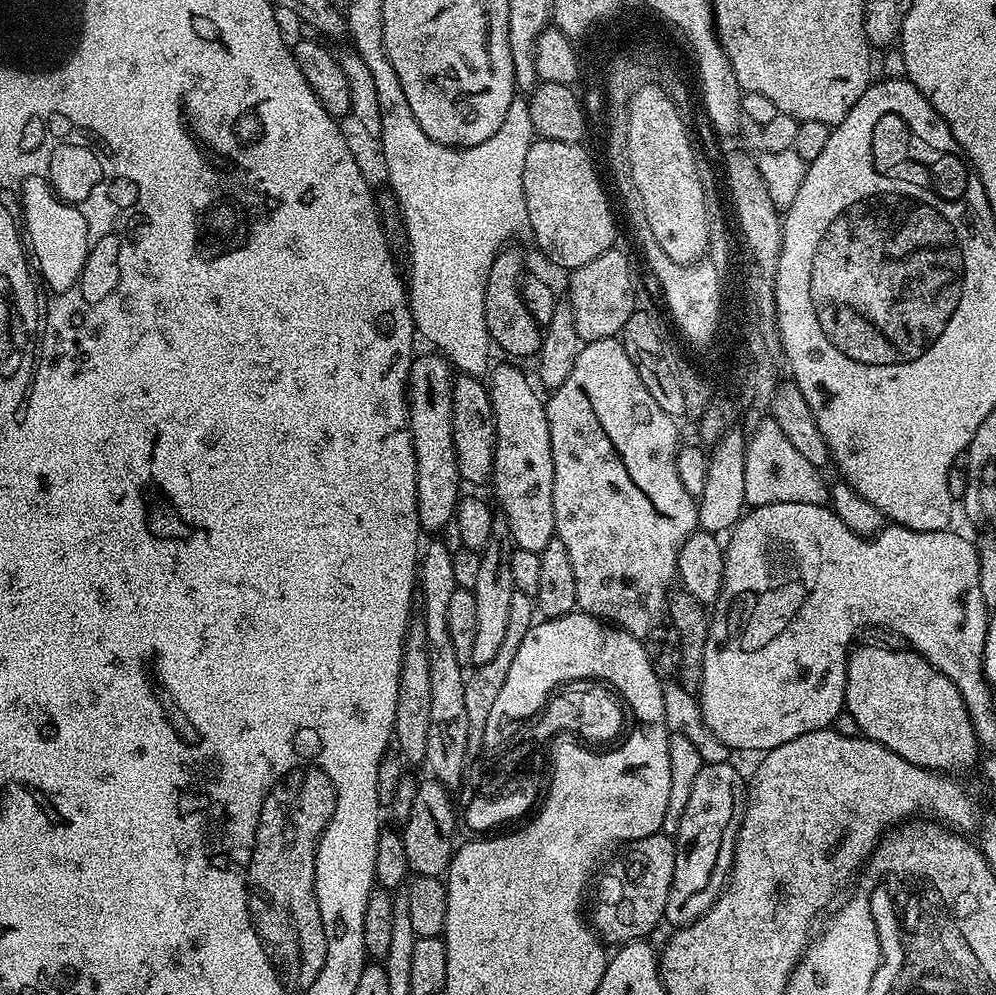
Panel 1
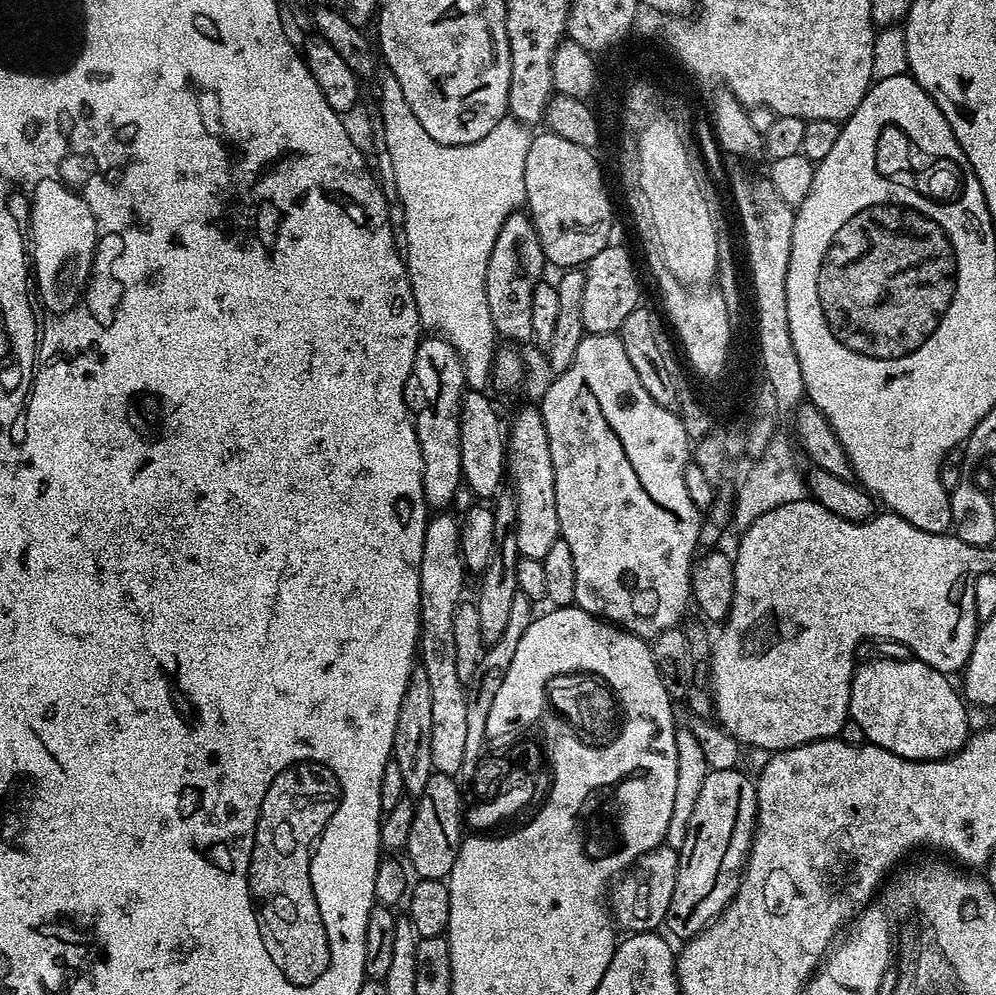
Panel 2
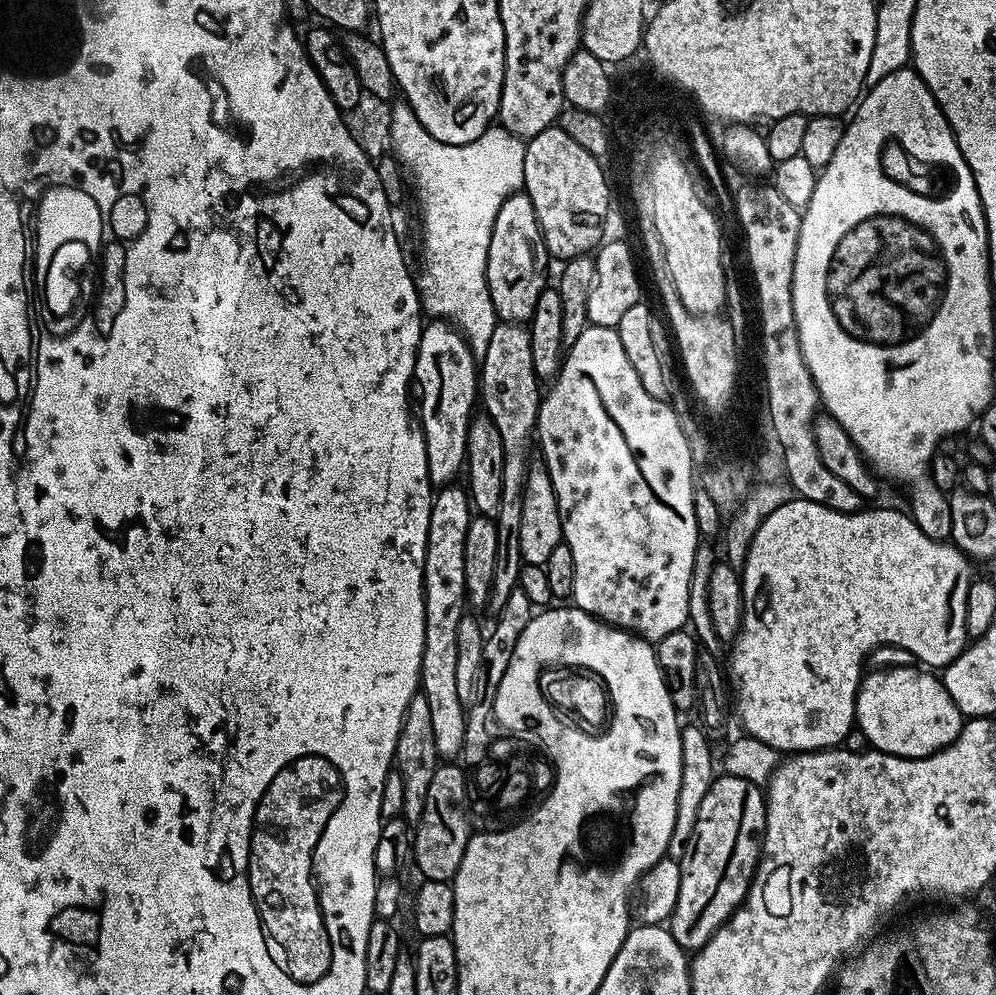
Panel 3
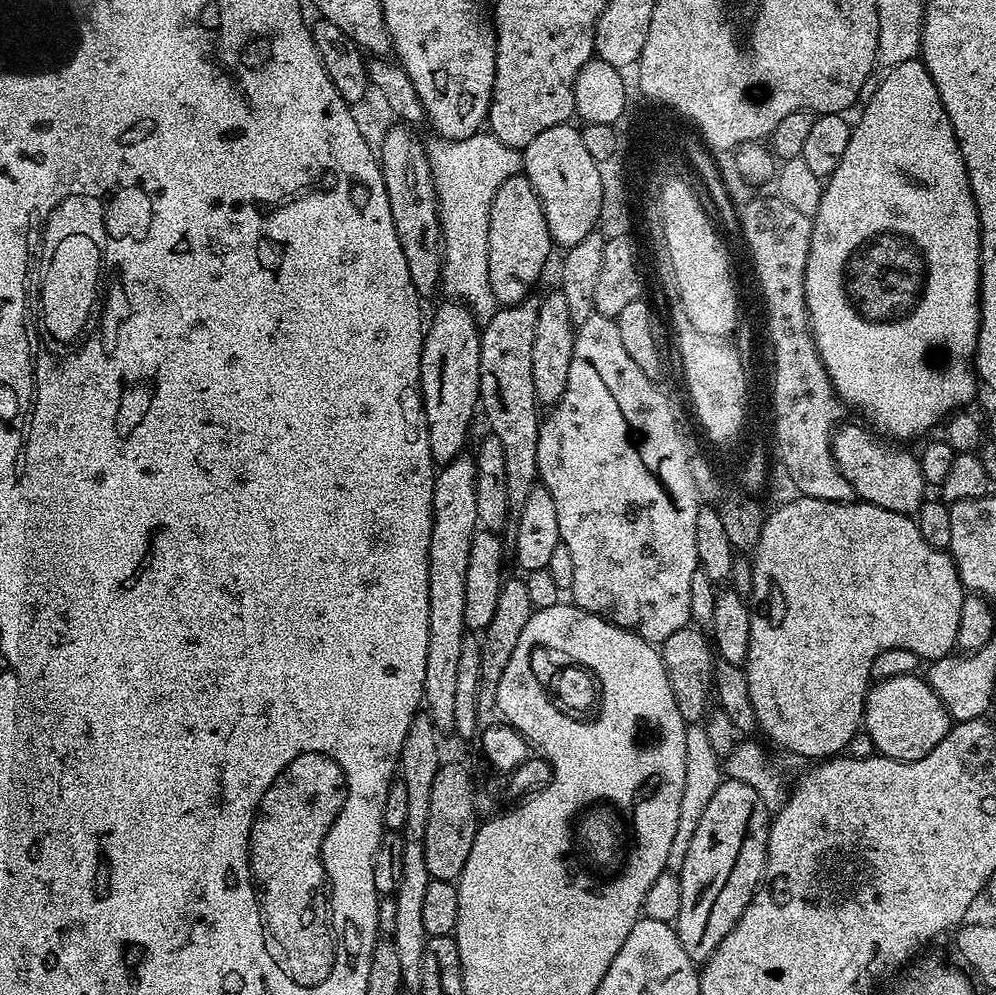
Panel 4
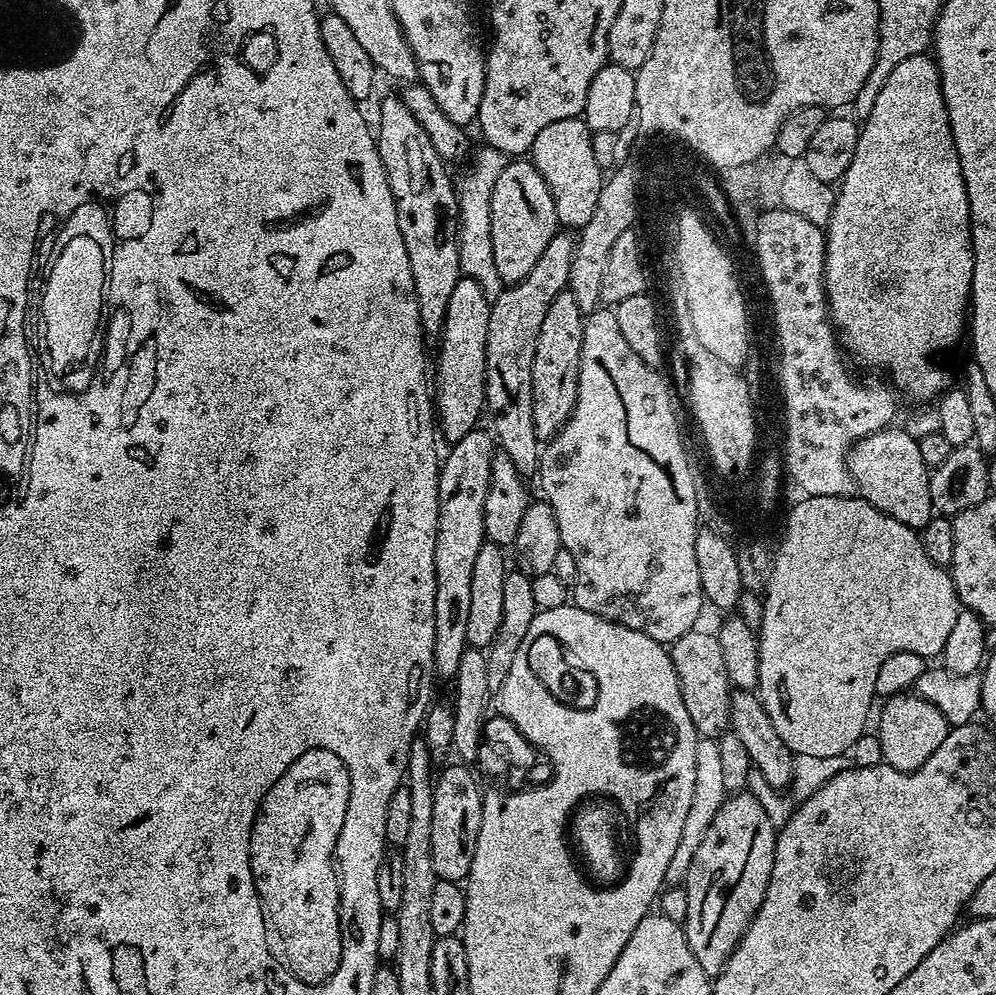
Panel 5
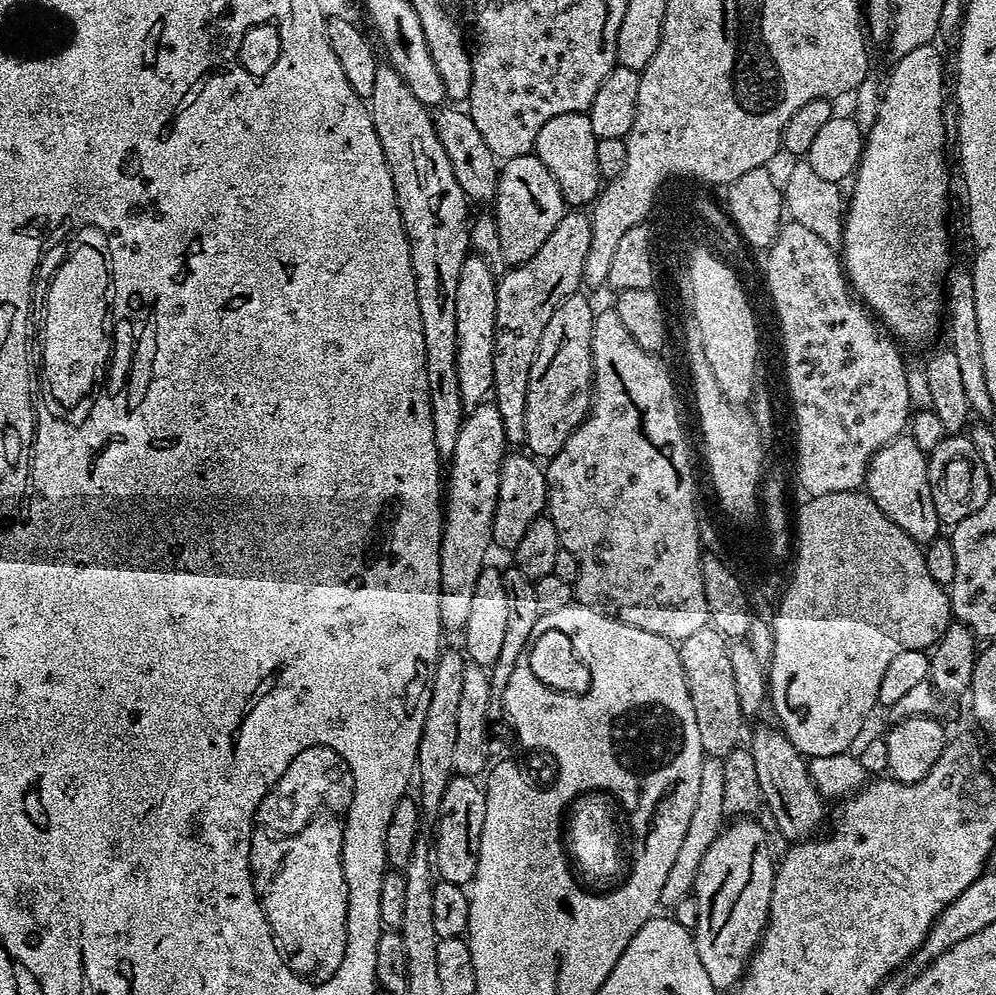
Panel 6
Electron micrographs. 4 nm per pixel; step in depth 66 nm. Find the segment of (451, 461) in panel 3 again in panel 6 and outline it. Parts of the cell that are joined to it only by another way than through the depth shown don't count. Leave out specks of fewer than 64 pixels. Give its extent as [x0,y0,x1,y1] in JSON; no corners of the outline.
[454,254,496,409]

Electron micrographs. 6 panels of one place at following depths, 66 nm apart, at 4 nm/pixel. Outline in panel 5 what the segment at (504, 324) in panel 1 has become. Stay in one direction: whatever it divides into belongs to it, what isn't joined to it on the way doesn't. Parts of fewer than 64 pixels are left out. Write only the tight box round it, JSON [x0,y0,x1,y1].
[490,159,558,285]

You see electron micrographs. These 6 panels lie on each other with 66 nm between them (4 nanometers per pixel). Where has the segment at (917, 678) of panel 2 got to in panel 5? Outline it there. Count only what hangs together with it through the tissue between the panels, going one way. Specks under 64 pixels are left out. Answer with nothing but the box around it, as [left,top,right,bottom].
[878,694,950,772]

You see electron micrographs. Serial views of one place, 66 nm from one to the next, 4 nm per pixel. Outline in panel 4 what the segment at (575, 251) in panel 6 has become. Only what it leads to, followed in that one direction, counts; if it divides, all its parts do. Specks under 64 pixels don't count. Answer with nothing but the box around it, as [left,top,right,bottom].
[480,299,542,521]

